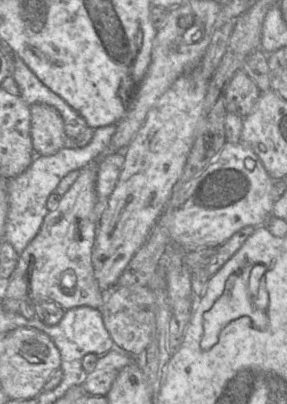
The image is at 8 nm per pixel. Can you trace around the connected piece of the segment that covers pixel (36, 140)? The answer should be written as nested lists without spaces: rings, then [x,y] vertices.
[[[43,103],[29,105],[31,139],[37,156],[49,156],[64,148],[64,122],[59,112]]]

